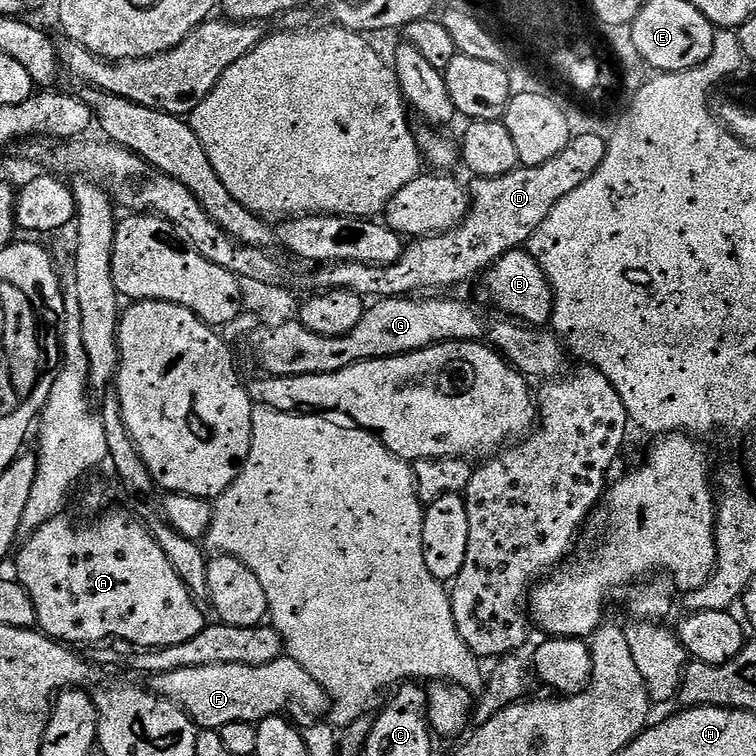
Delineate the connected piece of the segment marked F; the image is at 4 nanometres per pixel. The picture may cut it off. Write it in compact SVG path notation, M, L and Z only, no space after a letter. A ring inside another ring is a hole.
M287 658L266 666L215 664L174 670L151 677L150 688L155 695L183 708L200 730L218 730L226 726L226 722L259 722L268 716L287 713L287 708L297 708L312 716L308 718L320 718L326 712L324 688L318 686L318 682L314 682L298 662Z

